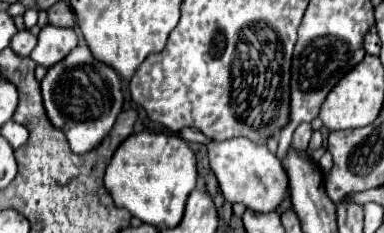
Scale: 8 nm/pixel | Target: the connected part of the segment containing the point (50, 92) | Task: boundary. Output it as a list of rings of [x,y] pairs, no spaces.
[[[79,43],[65,59],[47,69],[47,75],[41,81],[41,93],[51,125],[67,135],[71,151],[75,153],[95,149],[111,131],[117,115],[123,109],[119,75],[111,67],[99,63],[85,43]]]

